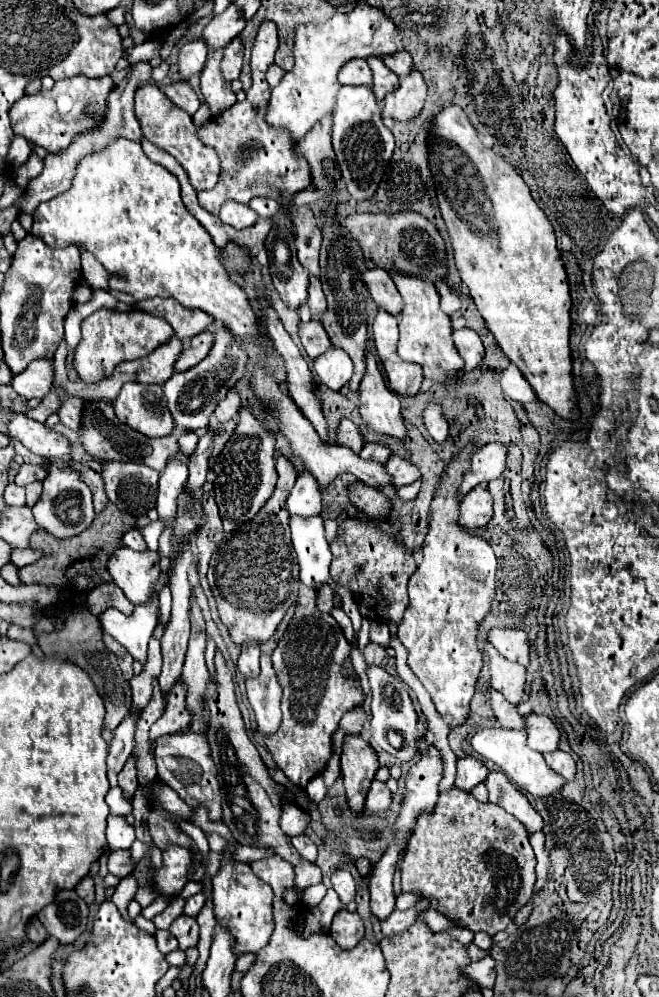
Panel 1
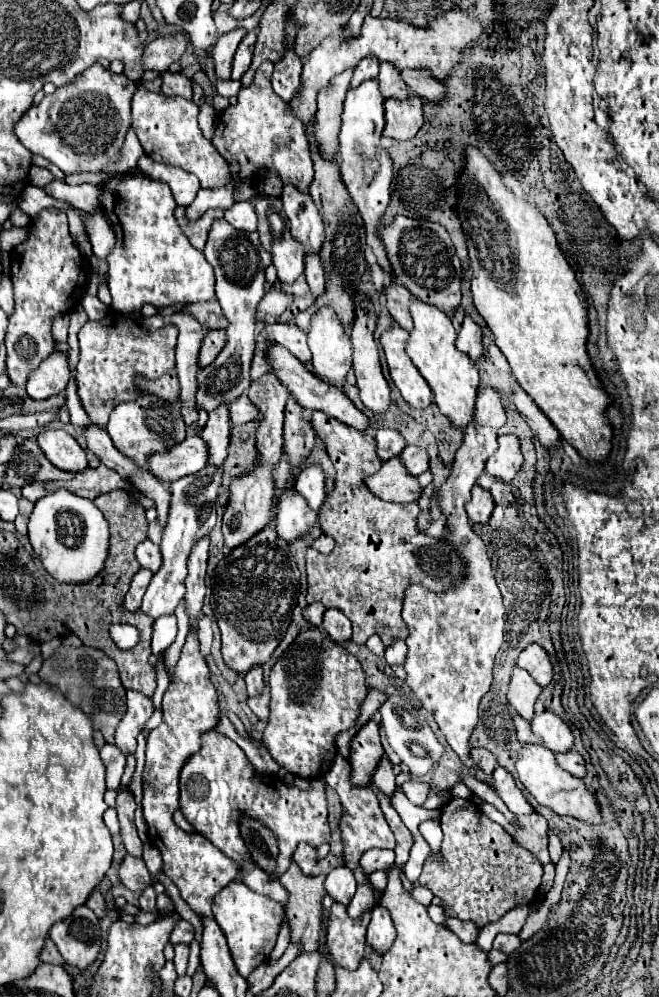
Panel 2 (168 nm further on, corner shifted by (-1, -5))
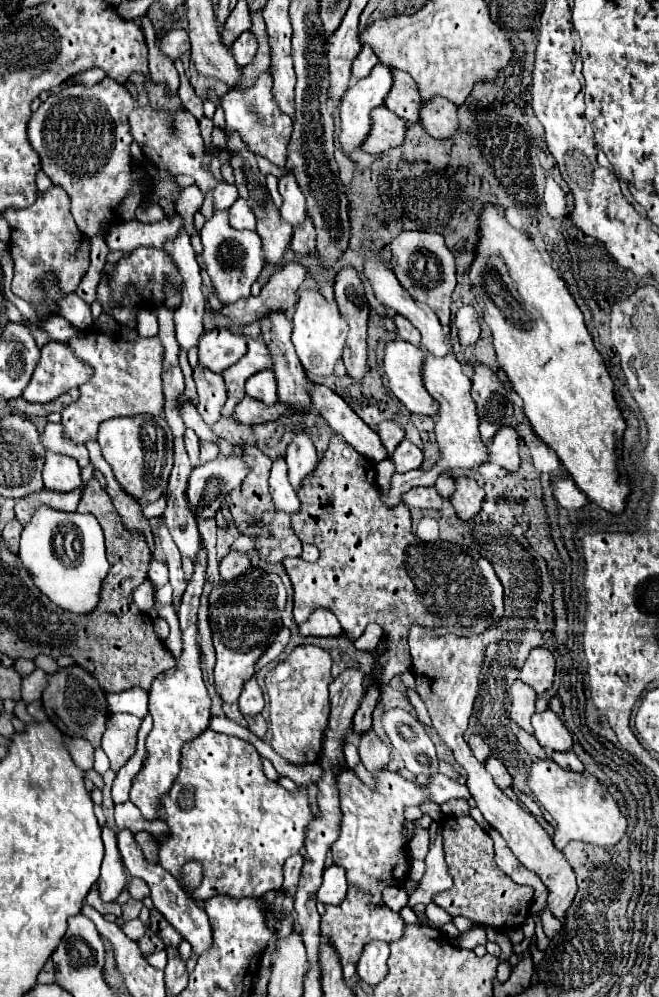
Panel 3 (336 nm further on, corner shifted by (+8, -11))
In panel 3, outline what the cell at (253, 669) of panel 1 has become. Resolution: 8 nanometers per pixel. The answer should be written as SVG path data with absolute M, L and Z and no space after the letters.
M255 677L245 681L237 703L239 703L239 709L243 715L257 715L263 711L263 693L261 693L261 687L257 685Z

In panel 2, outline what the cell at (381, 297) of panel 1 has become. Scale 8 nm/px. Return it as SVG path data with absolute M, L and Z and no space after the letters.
M390 283L386 289L384 289L384 303L386 303L386 309L390 311L390 315L394 317L394 321L406 329L406 331L412 331L412 317L410 317L410 311L408 311L408 305L410 305L410 291L398 283Z

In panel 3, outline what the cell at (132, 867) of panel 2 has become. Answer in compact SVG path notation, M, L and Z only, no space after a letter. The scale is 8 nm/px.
M133 877L131 883L129 883L129 895L131 895L133 899L145 899L145 897L149 895L149 885L147 885L145 881Z

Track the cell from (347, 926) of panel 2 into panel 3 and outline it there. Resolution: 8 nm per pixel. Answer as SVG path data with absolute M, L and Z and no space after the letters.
M343 771L337 777L339 805L341 805L341 831L337 841L331 845L335 865L345 867L349 891L341 905L327 905L321 917L321 935L331 941L339 955L345 981L349 981L357 971L357 961L361 957L363 945L373 939L395 941L403 935L403 919L399 913L385 907L381 901L381 891L387 885L403 887L409 873L409 859L405 853L405 839L401 837L403 811L409 805L421 805L425 801L445 803L453 797L469 799L467 785L461 785L441 773L431 775L431 783L415 785L401 777L399 773L381 771L377 773L379 789L371 791L365 787L353 771Z

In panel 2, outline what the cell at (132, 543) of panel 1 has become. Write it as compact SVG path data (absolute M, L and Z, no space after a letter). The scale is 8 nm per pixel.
M144 541L136 547L136 559L142 567L150 569L150 571L158 571L160 565L162 565L162 553L160 553L160 547L154 545L152 541Z

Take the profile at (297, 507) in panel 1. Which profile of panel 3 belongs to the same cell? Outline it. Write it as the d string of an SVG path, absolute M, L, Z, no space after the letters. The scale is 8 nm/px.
M305 433L297 435L289 443L285 461L287 461L287 467L289 467L289 483L293 485L295 491L299 491L305 477L309 477L313 473L313 469L317 467L317 463L319 463L315 447L313 447L311 439Z

